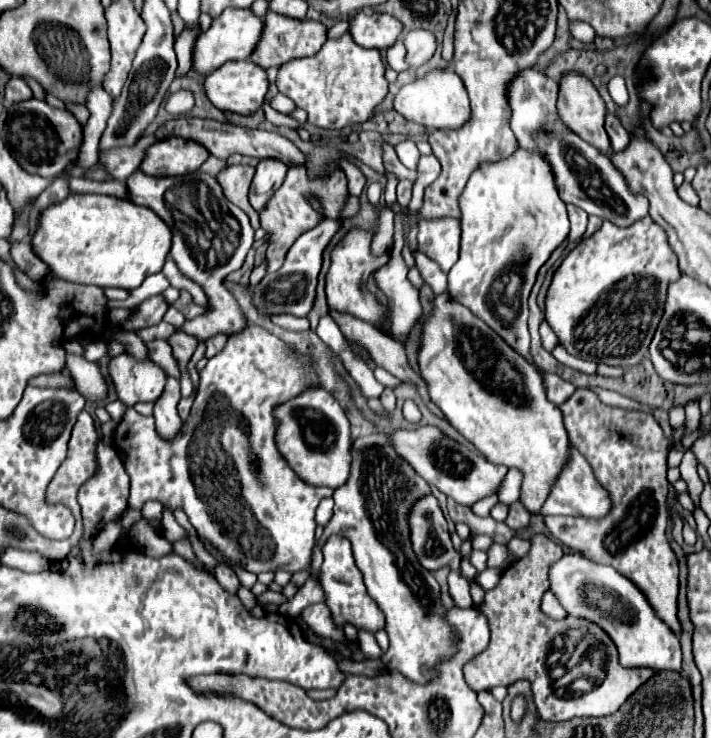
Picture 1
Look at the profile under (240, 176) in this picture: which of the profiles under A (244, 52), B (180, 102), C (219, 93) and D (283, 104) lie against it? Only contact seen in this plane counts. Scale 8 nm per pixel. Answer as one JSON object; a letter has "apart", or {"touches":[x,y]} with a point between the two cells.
{"A":"apart","B":"apart","C":"apart","D":"apart"}

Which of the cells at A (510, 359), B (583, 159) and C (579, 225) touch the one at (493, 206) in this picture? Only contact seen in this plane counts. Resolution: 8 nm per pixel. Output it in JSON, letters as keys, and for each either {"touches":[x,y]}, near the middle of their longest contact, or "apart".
{"A":{"touches":[488,326]},"B":{"touches":[550,168]},"C":{"touches":[568,220]}}

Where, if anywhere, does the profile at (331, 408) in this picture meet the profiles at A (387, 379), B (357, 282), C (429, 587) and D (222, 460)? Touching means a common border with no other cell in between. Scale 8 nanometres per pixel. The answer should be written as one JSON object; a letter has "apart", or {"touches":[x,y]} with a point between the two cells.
{"A":"apart","B":"apart","C":{"touches":[350,467]},"D":{"touches":[279,450]}}

